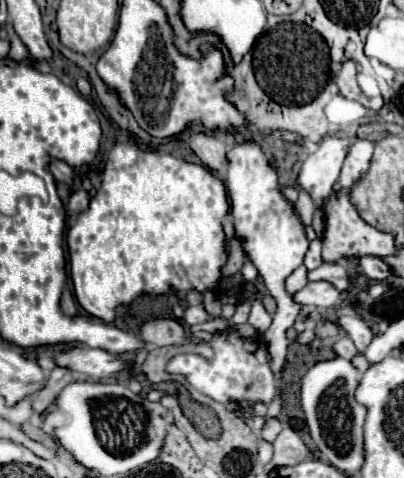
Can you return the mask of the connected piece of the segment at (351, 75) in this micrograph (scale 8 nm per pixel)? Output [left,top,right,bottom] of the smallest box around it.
[336,61,362,101]

